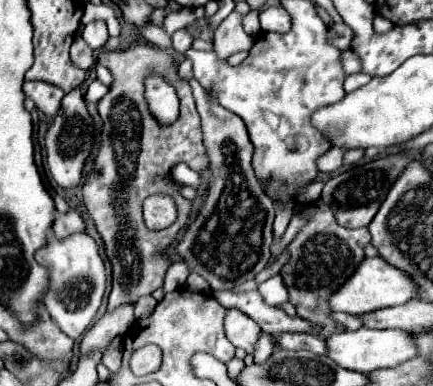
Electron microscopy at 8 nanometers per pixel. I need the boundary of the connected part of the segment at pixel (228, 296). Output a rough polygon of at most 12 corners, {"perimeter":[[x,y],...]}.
{"perimeter":[[213,291],[265,333],[313,333],[311,323],[267,305],[259,291]]}

